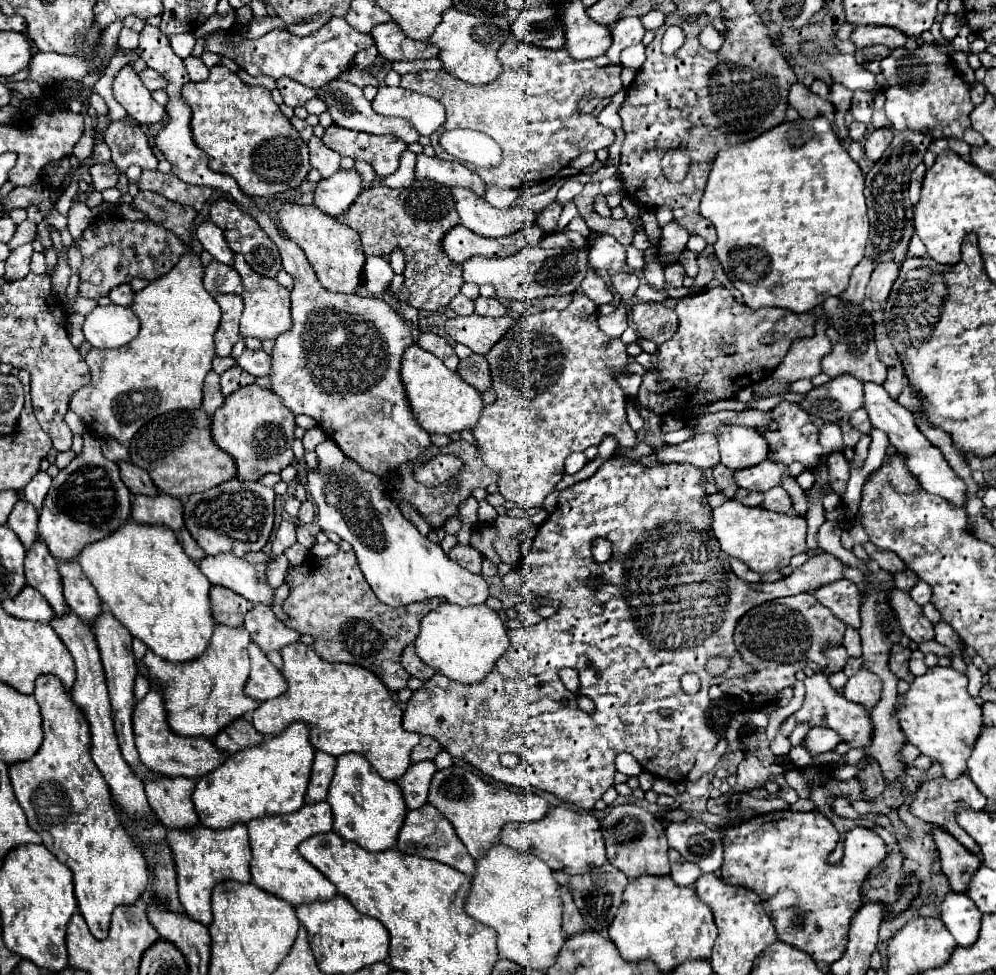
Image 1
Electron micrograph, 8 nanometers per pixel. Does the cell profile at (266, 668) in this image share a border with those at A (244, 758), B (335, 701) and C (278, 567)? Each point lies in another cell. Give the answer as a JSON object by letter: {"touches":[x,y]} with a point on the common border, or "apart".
{"A":"apart","B":{"touches":[280,693]},"C":"apart"}

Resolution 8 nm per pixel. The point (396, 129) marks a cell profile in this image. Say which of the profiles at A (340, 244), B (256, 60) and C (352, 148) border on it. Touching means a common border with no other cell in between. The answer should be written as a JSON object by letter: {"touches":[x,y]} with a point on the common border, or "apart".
{"A":"apart","B":{"touches":[327,83]},"C":{"touches":[372,133]}}

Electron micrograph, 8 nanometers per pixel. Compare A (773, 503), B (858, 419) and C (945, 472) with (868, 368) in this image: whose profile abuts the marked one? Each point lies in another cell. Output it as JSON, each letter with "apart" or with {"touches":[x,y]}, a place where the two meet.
{"A":"apart","B":"apart","C":{"touches":[873,381]}}

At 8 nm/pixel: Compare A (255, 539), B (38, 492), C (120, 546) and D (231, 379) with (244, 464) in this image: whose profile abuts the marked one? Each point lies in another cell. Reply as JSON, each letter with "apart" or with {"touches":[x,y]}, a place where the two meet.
{"A":{"touches":[247,479]},"B":"apart","C":"apart","D":{"touches":[239,388]}}

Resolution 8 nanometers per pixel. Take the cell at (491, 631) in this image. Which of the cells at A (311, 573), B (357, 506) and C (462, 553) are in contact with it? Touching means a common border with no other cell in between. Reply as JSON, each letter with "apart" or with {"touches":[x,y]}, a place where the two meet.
{"A":{"touches":[422,617]},"B":{"touches":[462,605]},"C":"apart"}

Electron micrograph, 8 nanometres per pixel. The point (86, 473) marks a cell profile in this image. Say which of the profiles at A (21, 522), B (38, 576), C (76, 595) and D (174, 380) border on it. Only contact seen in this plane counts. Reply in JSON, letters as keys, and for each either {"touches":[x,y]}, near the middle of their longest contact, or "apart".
{"A":{"touches":[36,524]},"B":{"touches":[47,548]},"C":{"touches":[66,559]},"D":{"touches":[93,433]}}

